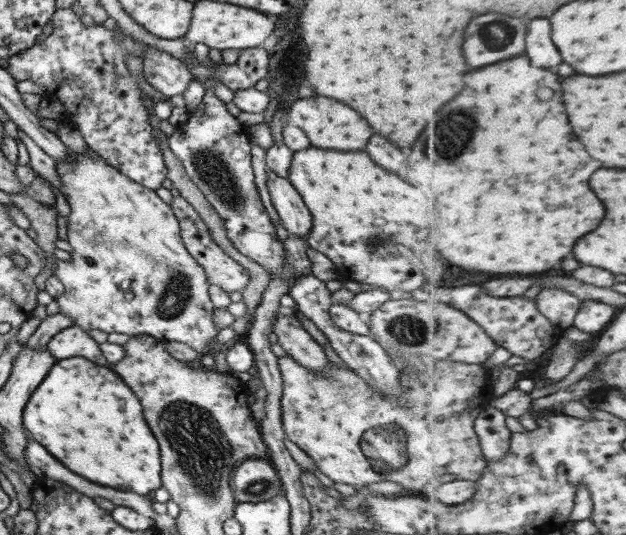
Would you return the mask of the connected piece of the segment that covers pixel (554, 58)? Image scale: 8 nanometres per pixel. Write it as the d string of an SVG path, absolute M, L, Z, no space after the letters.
M537 18L527 26L527 56L539 68L553 68L563 64L561 52L551 40L551 22L549 18Z

